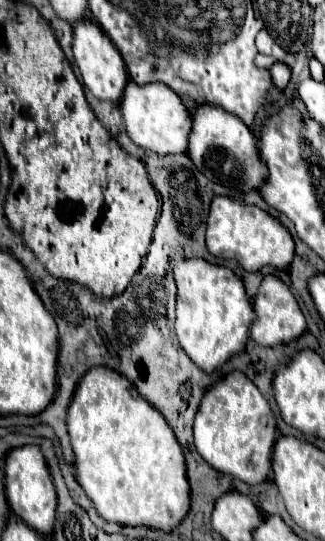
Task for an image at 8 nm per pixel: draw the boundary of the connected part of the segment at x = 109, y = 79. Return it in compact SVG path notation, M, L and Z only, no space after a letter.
M82 21L74 27L74 59L78 63L80 75L84 85L90 89L90 93L100 99L100 101L110 101L110 103L120 103L124 95L124 87L128 83L128 73L126 65L114 47L114 43L104 35L104 31L94 25L92 21Z

